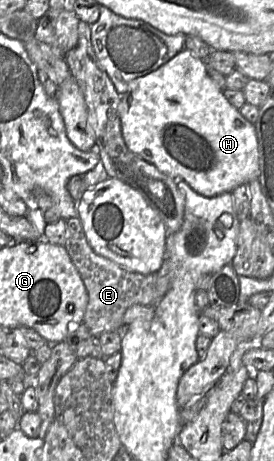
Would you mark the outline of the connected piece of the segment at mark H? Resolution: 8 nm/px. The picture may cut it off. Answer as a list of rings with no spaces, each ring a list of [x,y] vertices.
[[[183,49],[170,61],[155,71],[131,81],[125,93],[121,94],[119,113],[121,119],[121,130],[124,141],[130,151],[140,156],[145,161],[155,165],[159,171],[174,178],[186,182],[193,190],[206,197],[214,197],[225,192],[231,192],[239,185],[246,185],[257,179],[258,165],[258,140],[253,123],[247,121],[223,95],[217,85],[213,82],[207,72],[205,61],[194,56],[189,50]]]

